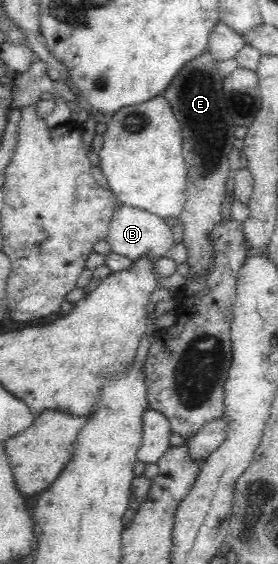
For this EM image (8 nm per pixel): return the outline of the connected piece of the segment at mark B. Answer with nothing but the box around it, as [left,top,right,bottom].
[105,203,175,260]

